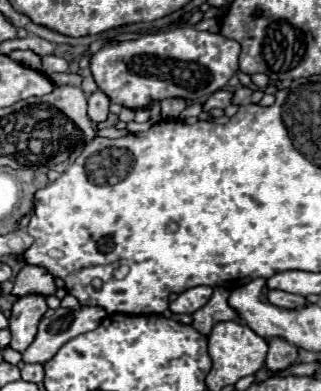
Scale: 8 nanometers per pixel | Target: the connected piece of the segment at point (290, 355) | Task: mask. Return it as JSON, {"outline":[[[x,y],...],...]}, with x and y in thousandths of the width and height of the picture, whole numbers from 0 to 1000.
{"outline":[[[838,867],[838,903],[832,903],[832,944],[863,954],[875,944],[894,944],[900,934],[913,934],[925,923],[925,887],[894,877],[888,867]]]}

